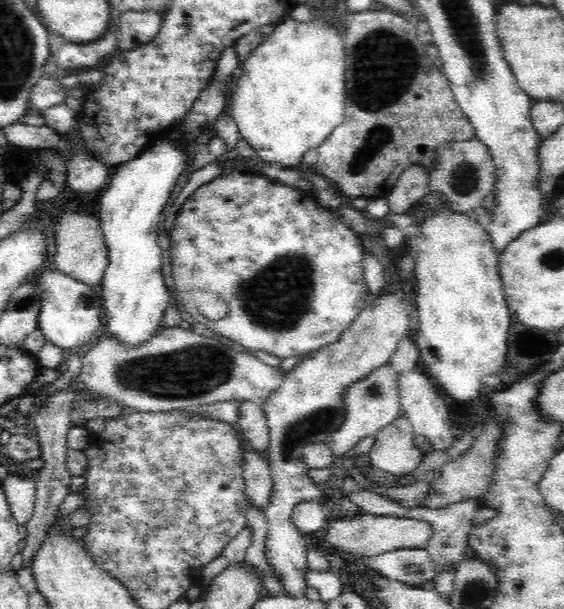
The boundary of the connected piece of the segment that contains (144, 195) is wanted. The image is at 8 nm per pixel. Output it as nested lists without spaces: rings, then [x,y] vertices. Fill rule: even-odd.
[[[165,137],[156,139],[136,158],[120,164],[98,197],[100,205],[98,220],[107,244],[109,258],[102,282],[99,284],[102,289],[100,296],[104,330],[126,347],[136,347],[156,336],[163,327],[162,316],[170,307],[171,295],[164,283],[162,253],[156,241],[159,235],[157,228],[164,206],[170,202],[170,198],[174,198],[182,185],[179,180],[187,161],[186,144],[188,145],[188,142],[184,140],[171,140]]]

